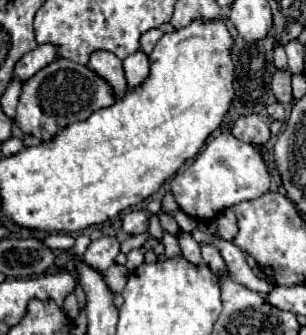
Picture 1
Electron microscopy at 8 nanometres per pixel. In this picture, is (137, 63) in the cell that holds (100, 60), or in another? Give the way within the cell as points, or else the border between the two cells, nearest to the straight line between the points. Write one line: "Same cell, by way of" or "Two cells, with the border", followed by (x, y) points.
Two cells, with the border (123, 60), (124, 74), (125, 79), (127, 80), (128, 90)

